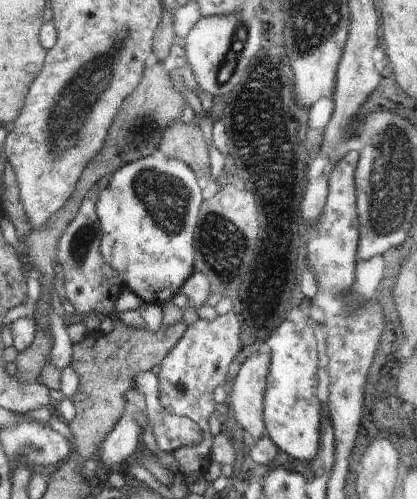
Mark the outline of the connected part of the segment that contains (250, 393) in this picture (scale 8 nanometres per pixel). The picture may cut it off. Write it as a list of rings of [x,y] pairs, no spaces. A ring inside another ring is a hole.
[[[253,353],[251,357],[241,365],[237,377],[232,384],[228,404],[233,409],[237,425],[251,435],[253,441],[259,441],[266,436],[264,425],[264,392],[266,389],[267,375],[269,374],[270,355]]]

